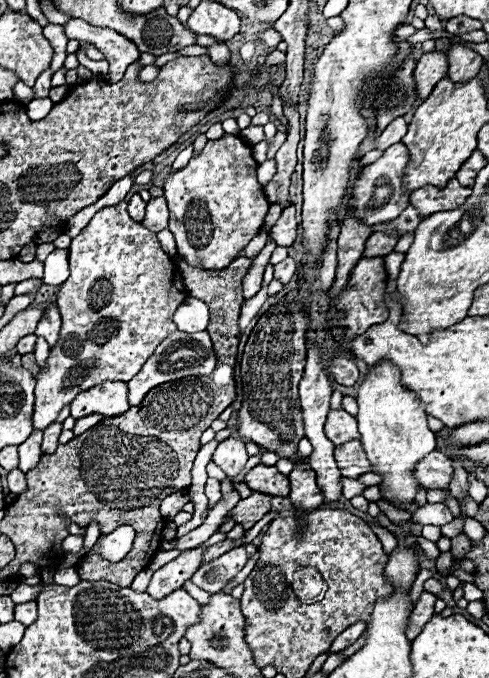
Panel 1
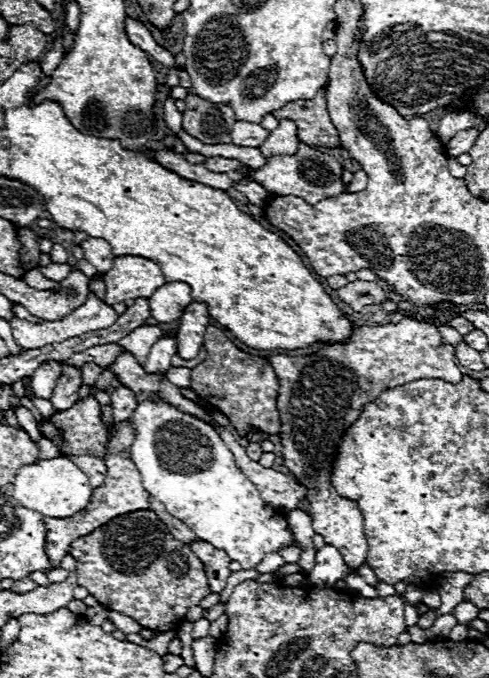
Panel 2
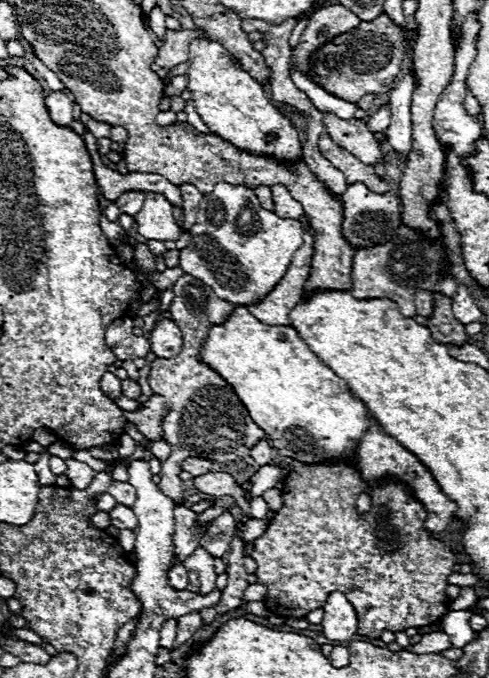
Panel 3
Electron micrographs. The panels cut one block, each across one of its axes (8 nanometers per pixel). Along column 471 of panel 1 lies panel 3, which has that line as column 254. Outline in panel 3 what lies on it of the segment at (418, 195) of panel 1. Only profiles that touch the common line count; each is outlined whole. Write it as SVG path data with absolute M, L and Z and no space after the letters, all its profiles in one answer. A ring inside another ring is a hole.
M258 186L258 188L254 188L254 194L258 196L258 202L260 202L262 208L266 208L266 210L272 210L272 208L274 208L272 194L270 194L270 188L268 188L268 186Z

